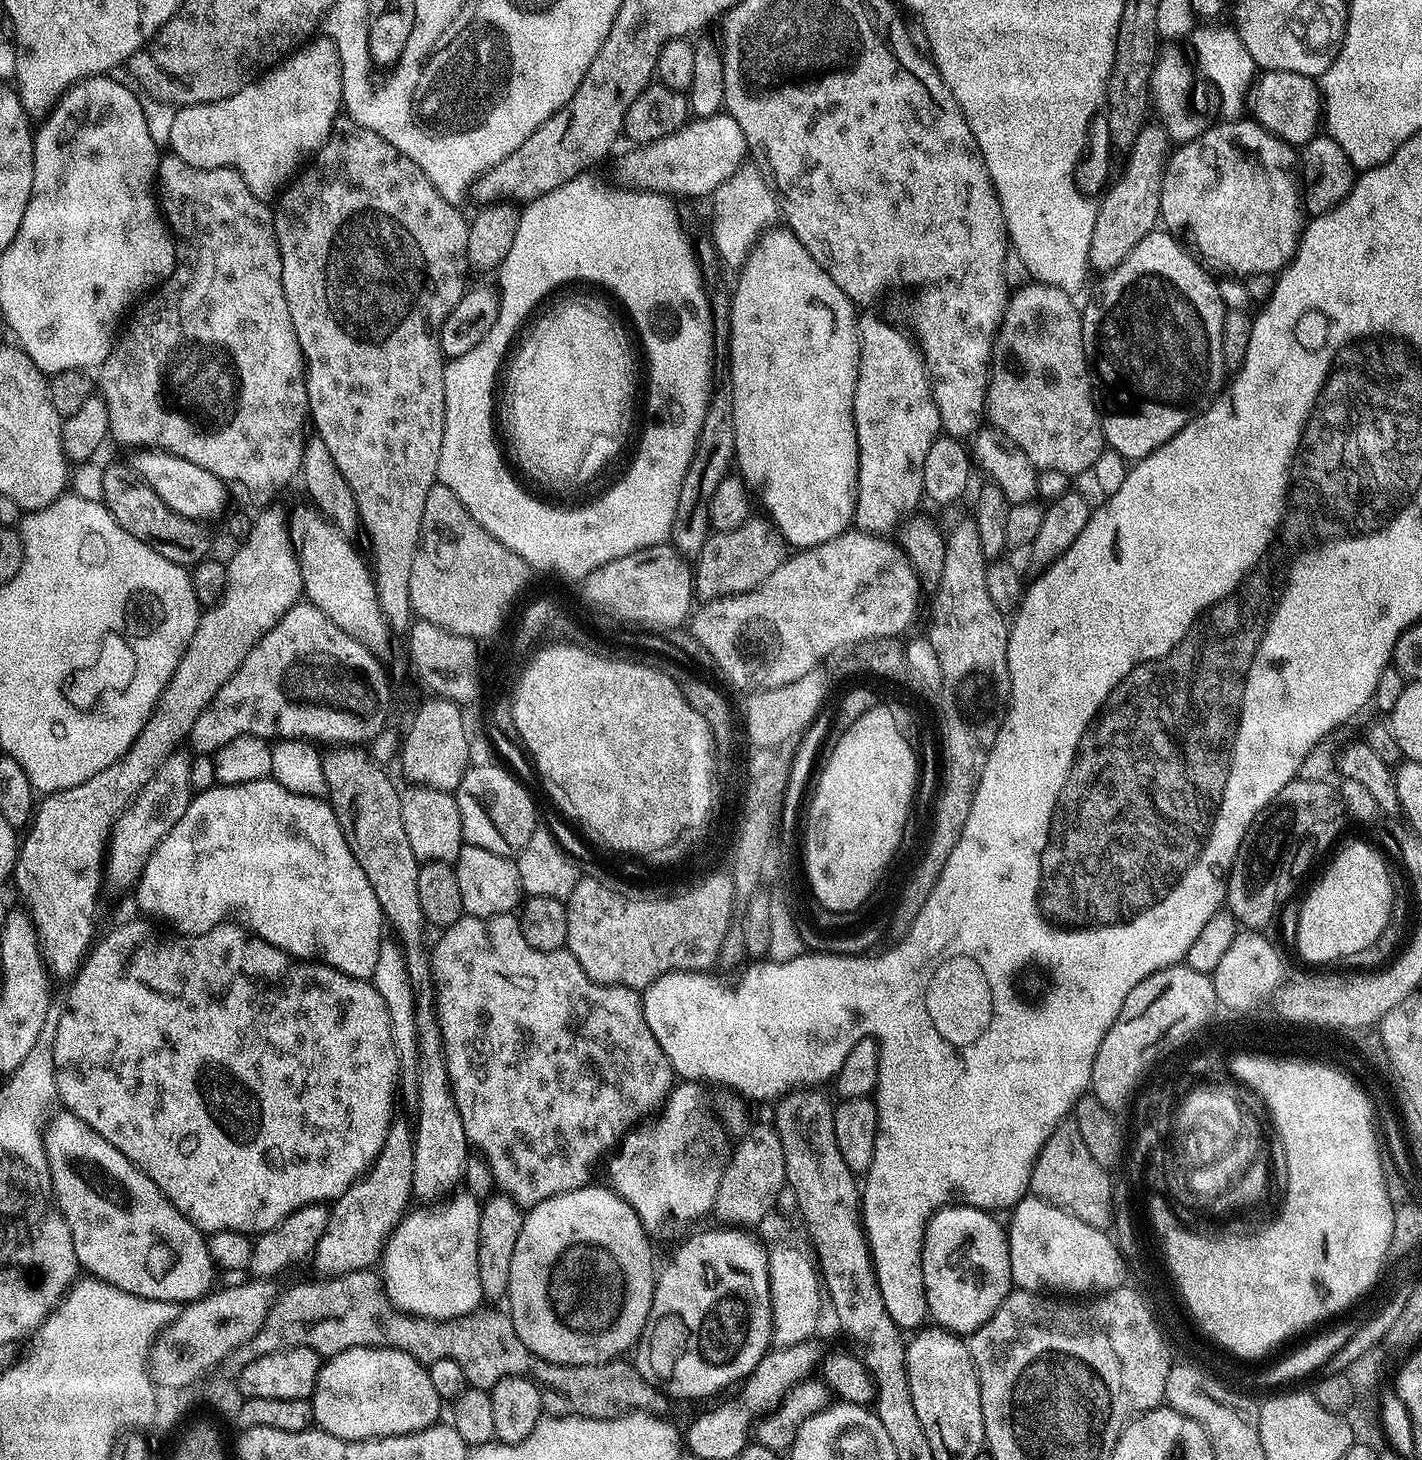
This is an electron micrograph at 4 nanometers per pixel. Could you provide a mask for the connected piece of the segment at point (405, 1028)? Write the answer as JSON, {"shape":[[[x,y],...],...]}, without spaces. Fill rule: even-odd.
{"shape":[[[385,938],[380,941],[378,963],[374,966],[374,974],[370,983],[382,994],[382,1002],[386,1002],[386,1014],[390,1014],[390,1034],[394,1038],[394,1050],[400,1063],[398,1096],[402,1108],[415,1118],[420,1113],[420,1047],[416,1037],[416,991],[412,988],[410,974],[404,961],[404,949],[395,939]]]}

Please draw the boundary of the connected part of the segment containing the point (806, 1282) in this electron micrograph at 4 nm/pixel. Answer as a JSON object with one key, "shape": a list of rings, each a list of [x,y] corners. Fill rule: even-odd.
{"shape":[[[773,1210],[762,1218],[758,1225],[758,1240],[767,1253],[767,1284],[769,1298],[772,1300],[772,1344],[777,1348],[792,1346],[802,1340],[811,1340],[817,1334],[816,1327],[820,1324],[820,1296],[822,1300],[822,1280],[818,1268],[811,1259],[807,1260],[798,1249],[792,1245],[788,1232],[784,1229],[784,1220],[779,1211]]]}

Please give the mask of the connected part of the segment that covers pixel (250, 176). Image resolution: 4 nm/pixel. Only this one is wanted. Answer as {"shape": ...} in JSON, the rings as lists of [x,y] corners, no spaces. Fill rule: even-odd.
{"shape":[[[327,38],[316,39],[309,39],[307,43],[297,48],[295,52],[285,56],[276,67],[268,69],[257,80],[252,80],[246,86],[242,86],[242,90],[238,90],[238,94],[234,94],[230,98],[222,98],[213,104],[189,104],[181,107],[174,118],[174,126],[170,129],[168,144],[171,151],[178,158],[182,158],[182,162],[186,162],[195,168],[234,168],[242,174],[246,186],[250,186],[250,194],[254,194],[258,199],[265,202],[275,201],[285,185],[301,171],[305,161],[315,157],[321,146],[328,141],[328,135],[331,134],[332,127],[336,125],[336,121],[342,112],[344,87],[342,86],[342,66],[340,65],[340,55],[336,49],[336,43]]]}

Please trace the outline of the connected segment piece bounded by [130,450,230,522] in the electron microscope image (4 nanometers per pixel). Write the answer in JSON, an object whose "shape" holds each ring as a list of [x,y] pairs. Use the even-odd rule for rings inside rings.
{"shape":[[[140,450],[130,460],[130,466],[138,475],[166,502],[172,512],[182,514],[191,520],[209,522],[225,515],[224,507],[228,504],[229,485],[210,474],[210,470],[202,470],[202,466],[194,466],[194,462],[186,462],[186,458],[178,458],[169,452]]]}

